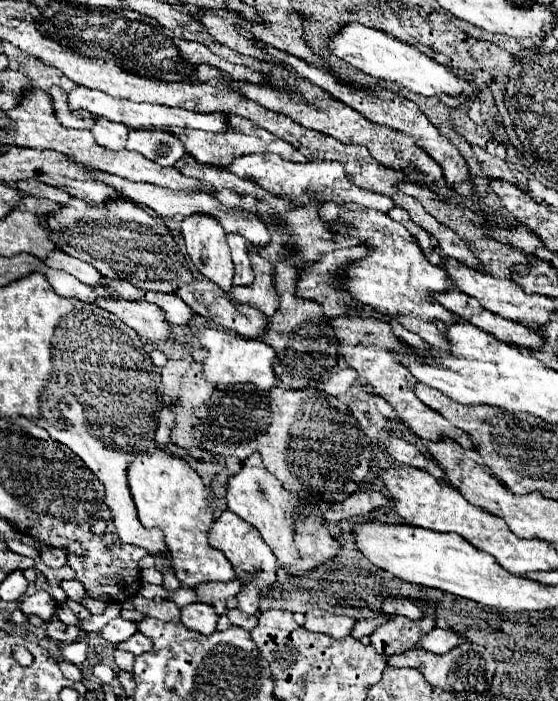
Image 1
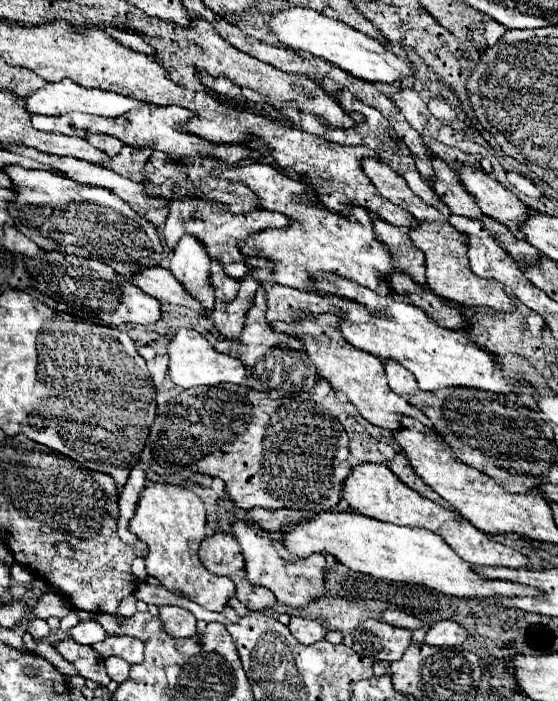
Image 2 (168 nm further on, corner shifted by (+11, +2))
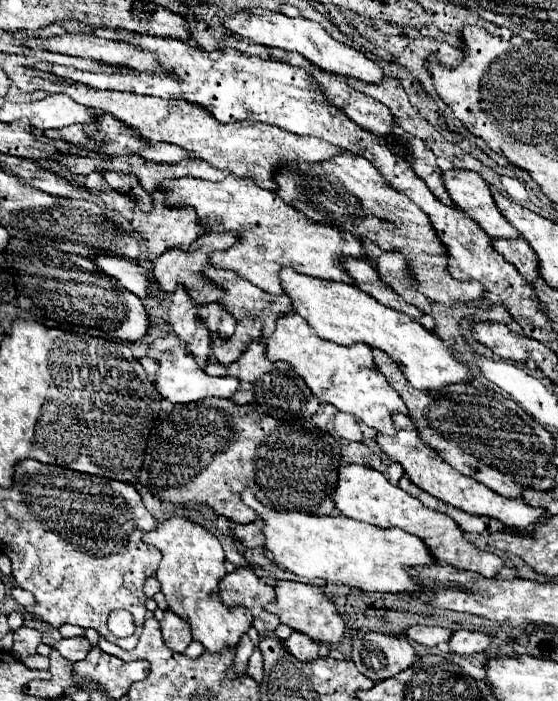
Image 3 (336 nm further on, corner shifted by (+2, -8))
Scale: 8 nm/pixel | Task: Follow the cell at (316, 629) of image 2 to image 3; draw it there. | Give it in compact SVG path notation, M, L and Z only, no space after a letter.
M293 632L287 640L285 640L287 650L299 658L299 660L315 660L319 656L319 644L313 642L307 634L297 634Z

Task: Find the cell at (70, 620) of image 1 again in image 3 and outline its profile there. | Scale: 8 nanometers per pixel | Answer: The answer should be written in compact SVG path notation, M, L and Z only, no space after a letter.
M14 587L11 590L11 596L21 605L29 606L35 604L36 600L34 596L20 587Z

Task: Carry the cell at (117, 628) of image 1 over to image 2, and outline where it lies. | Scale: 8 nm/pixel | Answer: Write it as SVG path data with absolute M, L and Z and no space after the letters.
M94 620L78 622L74 628L68 630L68 636L78 644L92 644L96 640L104 640L104 634L104 628L100 628L100 624L96 624Z

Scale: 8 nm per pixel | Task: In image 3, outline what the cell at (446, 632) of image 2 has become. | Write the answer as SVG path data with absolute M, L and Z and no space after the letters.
M457 630L453 632L449 640L449 650L459 656L471 656L483 652L491 644L489 636L483 632L469 632L469 630Z

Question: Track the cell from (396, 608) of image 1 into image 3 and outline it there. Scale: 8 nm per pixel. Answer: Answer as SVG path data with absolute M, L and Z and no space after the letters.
M409 626L405 636L423 646L439 646L451 638L451 630L439 626Z

